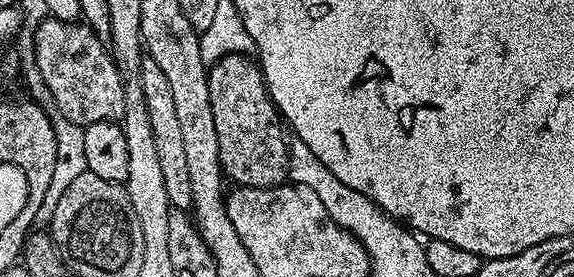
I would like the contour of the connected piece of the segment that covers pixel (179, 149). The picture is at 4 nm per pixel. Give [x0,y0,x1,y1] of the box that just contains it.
[137,56,193,211]

